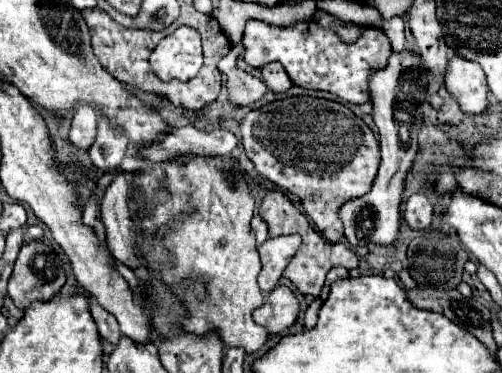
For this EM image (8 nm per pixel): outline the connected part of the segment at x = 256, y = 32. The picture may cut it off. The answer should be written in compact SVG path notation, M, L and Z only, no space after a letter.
M248 20L242 34L244 60L252 68L262 68L268 62L276 60L284 66L290 80L300 88L324 90L350 104L368 102L370 72L382 70L388 64L392 48L384 32L374 28L366 28L364 32L366 34L362 34L354 44L344 44L336 34L332 34L332 30L318 26L318 22L314 20L304 20L290 28L274 28L258 20Z

